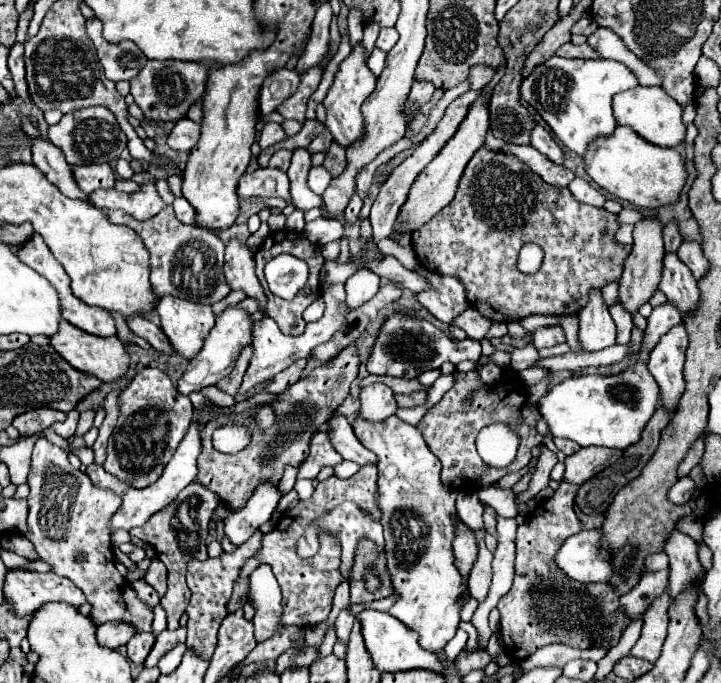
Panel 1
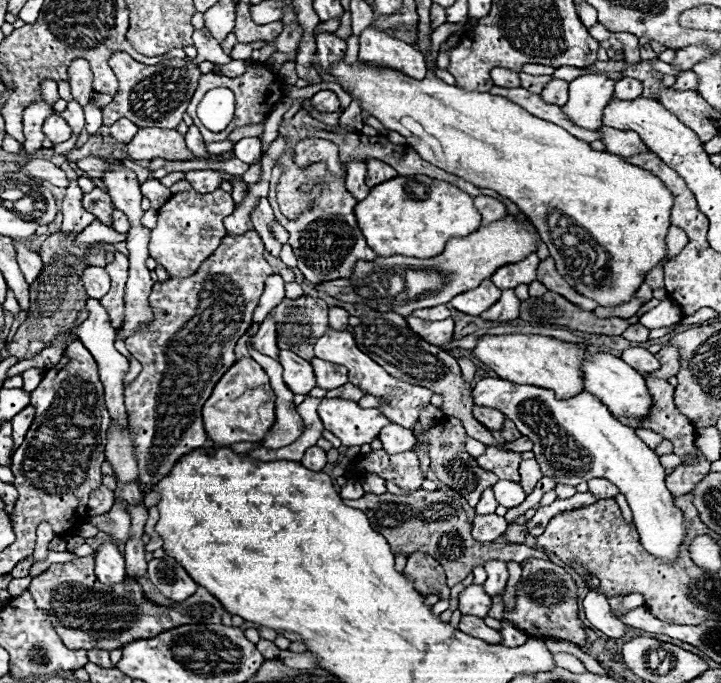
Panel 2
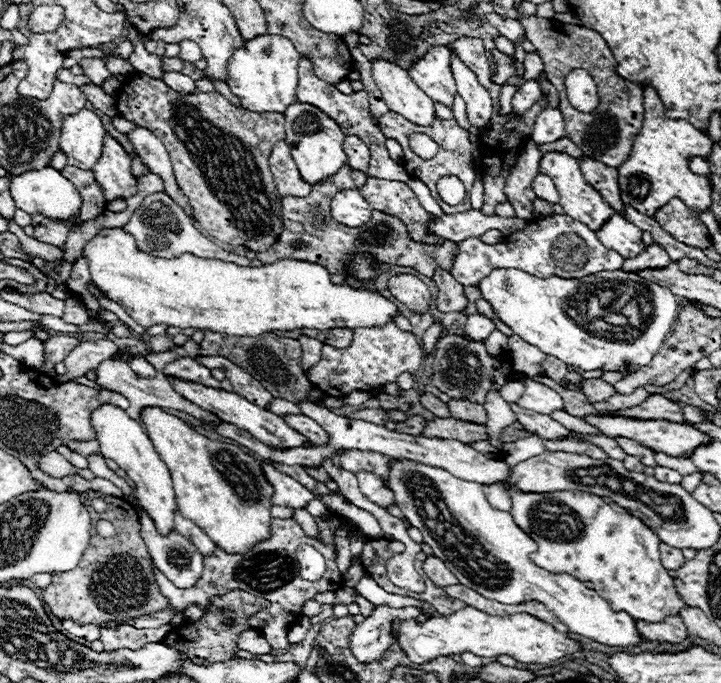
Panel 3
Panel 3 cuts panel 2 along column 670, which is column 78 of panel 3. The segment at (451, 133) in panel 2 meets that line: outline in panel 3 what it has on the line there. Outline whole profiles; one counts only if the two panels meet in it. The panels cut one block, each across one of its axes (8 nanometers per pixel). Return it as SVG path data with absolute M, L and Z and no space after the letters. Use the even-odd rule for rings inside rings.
M46 166L42 170L30 170L20 176L14 176L10 180L10 196L16 204L16 208L28 212L28 214L42 214L48 218L58 218L58 220L68 220L80 210L80 194L76 188L54 168Z

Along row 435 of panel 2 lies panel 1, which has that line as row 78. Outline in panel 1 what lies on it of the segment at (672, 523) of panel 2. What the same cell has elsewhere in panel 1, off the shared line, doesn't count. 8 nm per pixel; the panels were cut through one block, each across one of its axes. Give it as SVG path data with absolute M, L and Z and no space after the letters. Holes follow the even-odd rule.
M552 54L522 78L520 96L538 110L562 144L582 156L586 144L590 144L594 136L608 136L610 130L614 130L616 120L612 114L612 96L626 88L634 88L636 84L636 76L616 60L560 58Z

